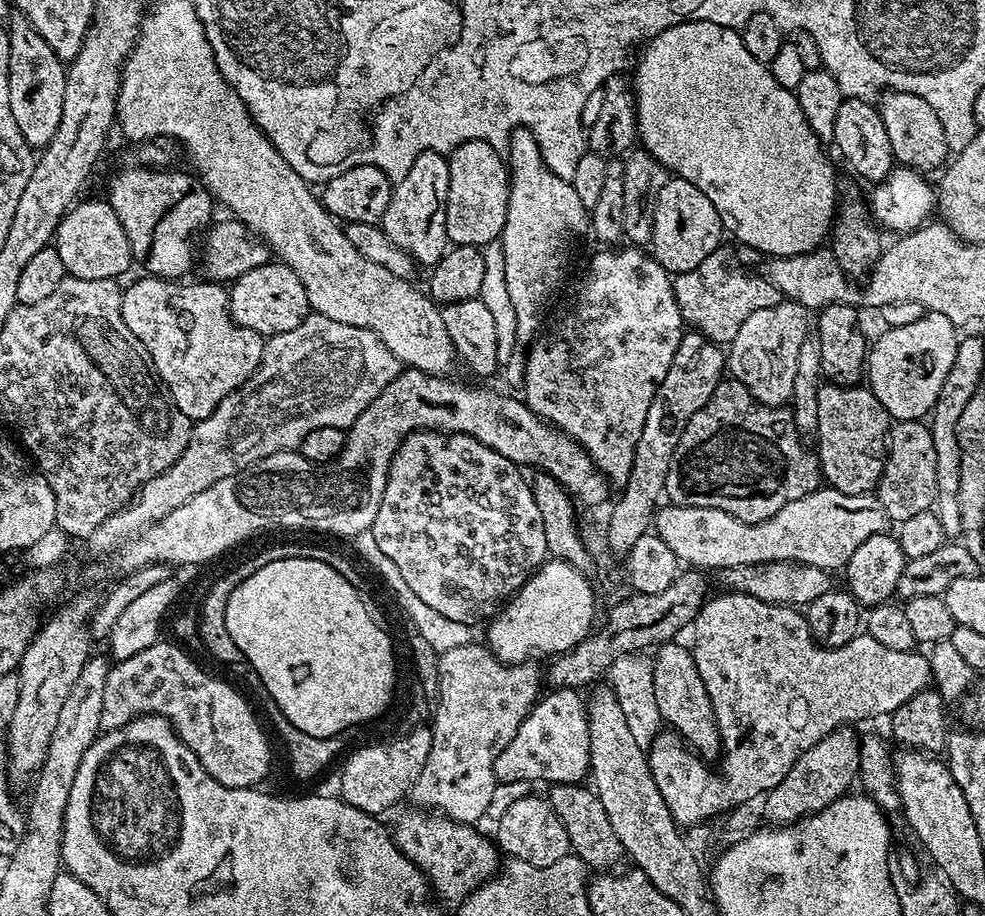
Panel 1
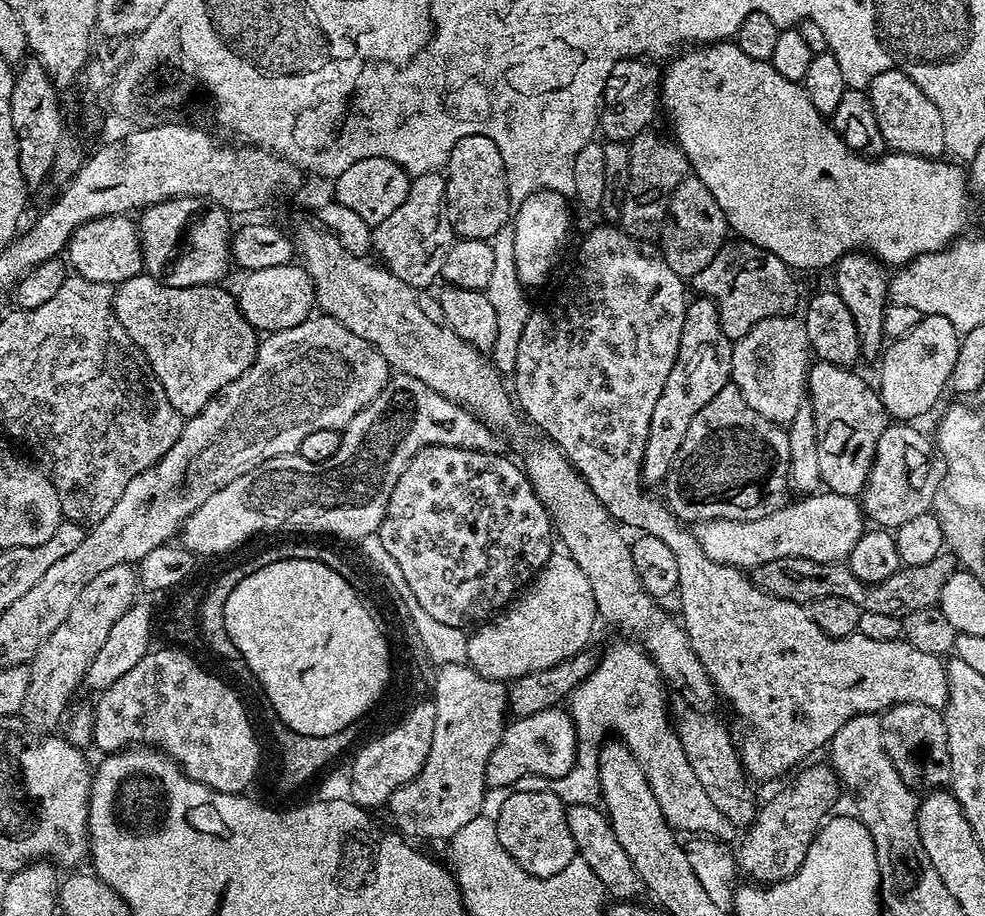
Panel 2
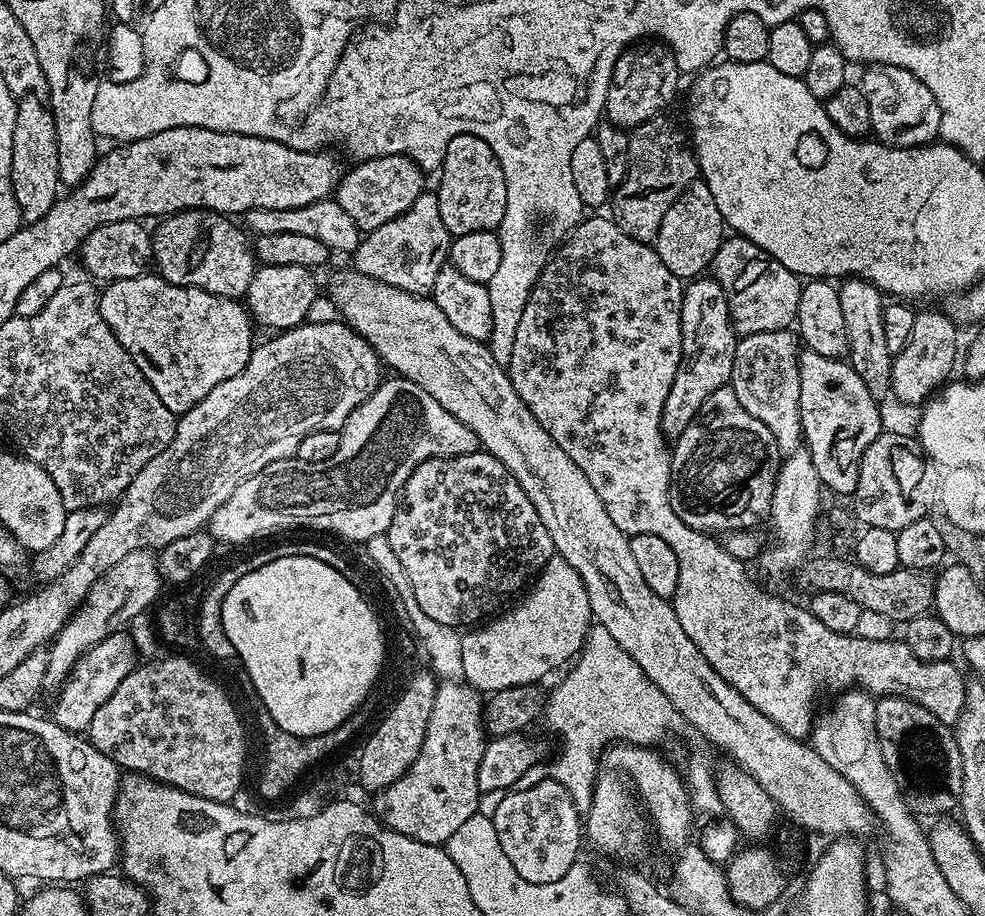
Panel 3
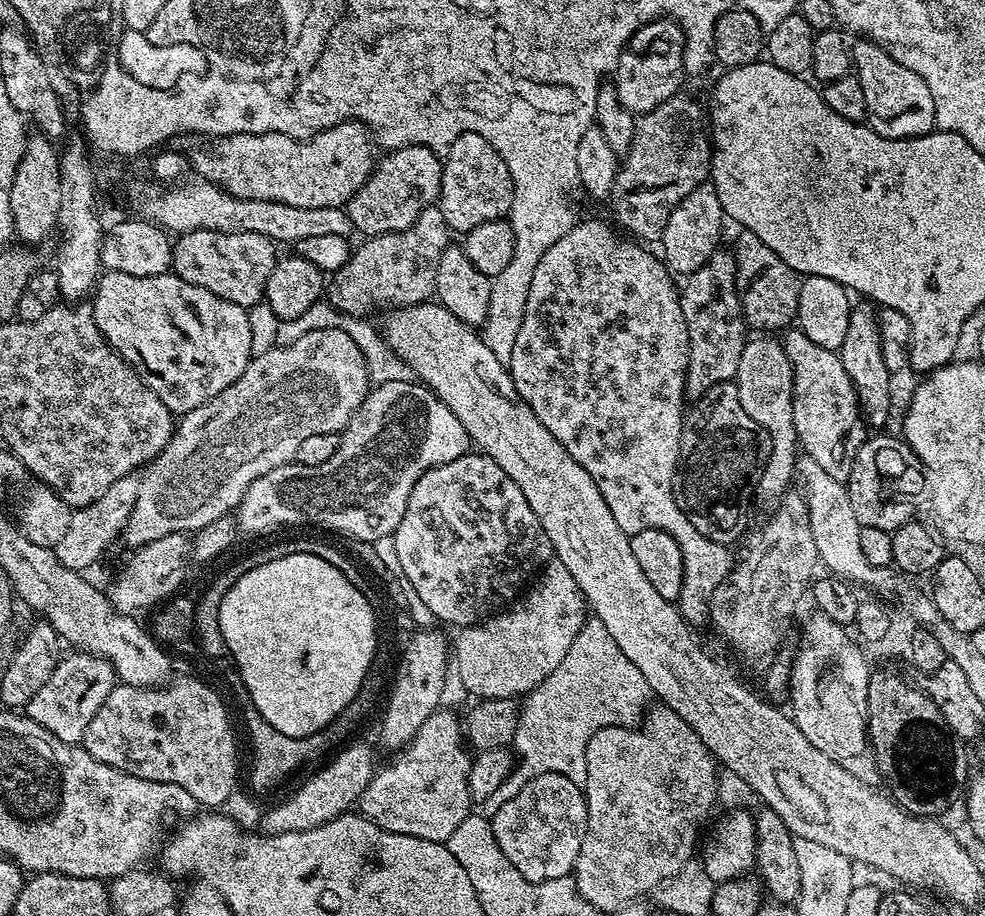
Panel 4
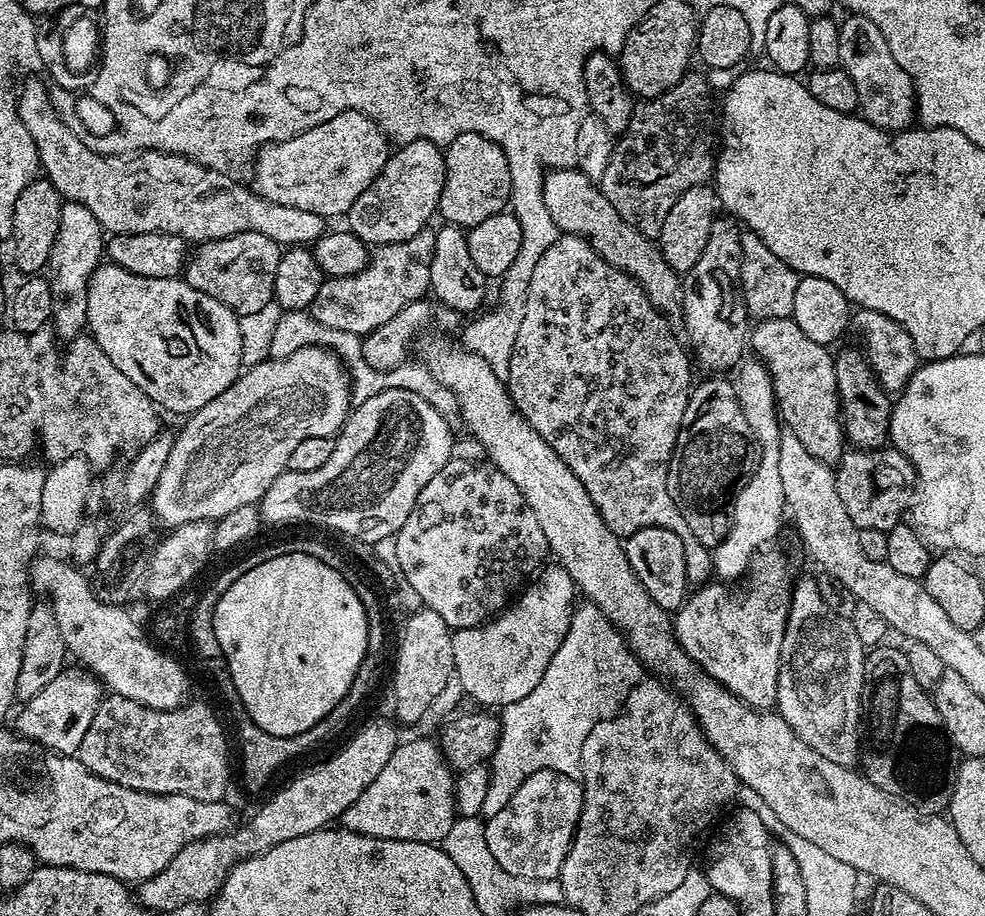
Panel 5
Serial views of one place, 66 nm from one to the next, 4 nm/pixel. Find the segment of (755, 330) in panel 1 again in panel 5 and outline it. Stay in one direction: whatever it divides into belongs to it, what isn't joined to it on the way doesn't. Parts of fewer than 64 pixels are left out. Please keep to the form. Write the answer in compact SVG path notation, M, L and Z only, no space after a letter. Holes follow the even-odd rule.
M760 358L745 359L739 365L740 377L735 377L736 397L750 422L750 430L756 437L758 459L756 471L751 478L735 493L736 505L730 508L730 527L726 538L716 545L711 553L715 575L720 578L740 578L749 571L754 557L761 551L763 544L768 544L780 532L780 523L786 520L786 505L782 488L782 473L778 468L782 421L776 401L775 386L767 363Z

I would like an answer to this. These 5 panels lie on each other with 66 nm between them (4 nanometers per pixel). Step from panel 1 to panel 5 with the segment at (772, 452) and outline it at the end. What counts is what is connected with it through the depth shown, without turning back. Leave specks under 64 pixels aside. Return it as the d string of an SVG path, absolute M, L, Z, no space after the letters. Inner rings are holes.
M704 378L691 389L688 408L684 411L684 425L676 439L676 449L672 451L672 461L668 463L668 489L682 514L686 526L702 542L705 548L712 550L726 538L730 527L727 511L720 512L720 496L735 493L756 471L758 445L756 437L742 414L742 406L736 397L736 385L728 378Z

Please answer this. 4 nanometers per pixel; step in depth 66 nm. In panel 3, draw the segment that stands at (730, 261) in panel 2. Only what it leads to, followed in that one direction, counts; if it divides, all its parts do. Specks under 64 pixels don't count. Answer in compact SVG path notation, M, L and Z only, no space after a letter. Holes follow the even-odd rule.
M729 235L720 243L710 265L711 275L722 286L730 306L732 329L737 337L763 332L783 332L796 322L802 287L801 277L786 270L778 258L754 246L745 236Z

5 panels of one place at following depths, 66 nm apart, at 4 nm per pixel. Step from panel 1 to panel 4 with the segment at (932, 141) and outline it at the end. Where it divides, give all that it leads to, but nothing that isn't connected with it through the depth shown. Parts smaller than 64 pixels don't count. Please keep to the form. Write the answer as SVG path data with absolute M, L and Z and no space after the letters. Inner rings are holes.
M860 38L855 42L850 48L852 70L858 76L865 95L865 119L868 126L887 140L909 140L933 131L936 122L934 98L925 80L902 66L880 44L867 38Z

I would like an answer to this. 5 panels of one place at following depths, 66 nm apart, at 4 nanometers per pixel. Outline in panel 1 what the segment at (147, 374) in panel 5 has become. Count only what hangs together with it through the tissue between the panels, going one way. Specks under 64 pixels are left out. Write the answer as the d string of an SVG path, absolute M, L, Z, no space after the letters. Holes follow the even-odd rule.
M149 275L143 279L123 289L122 318L126 326L134 330L134 338L146 346L161 382L169 388L178 409L193 422L206 418L216 409L218 402L222 402L222 398L241 388L256 373L264 353L265 337L234 322L228 313L228 292L223 283L184 284L188 282L162 280L159 276Z

